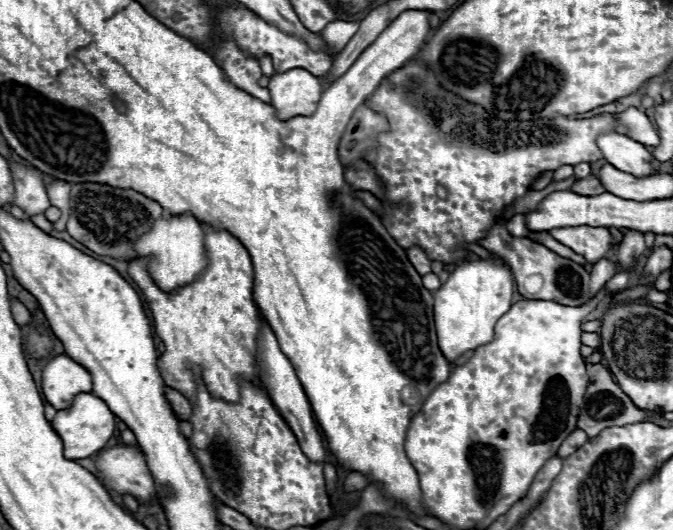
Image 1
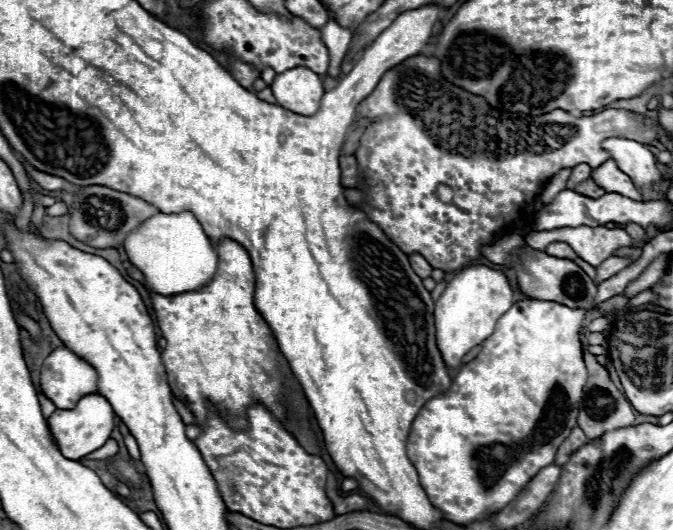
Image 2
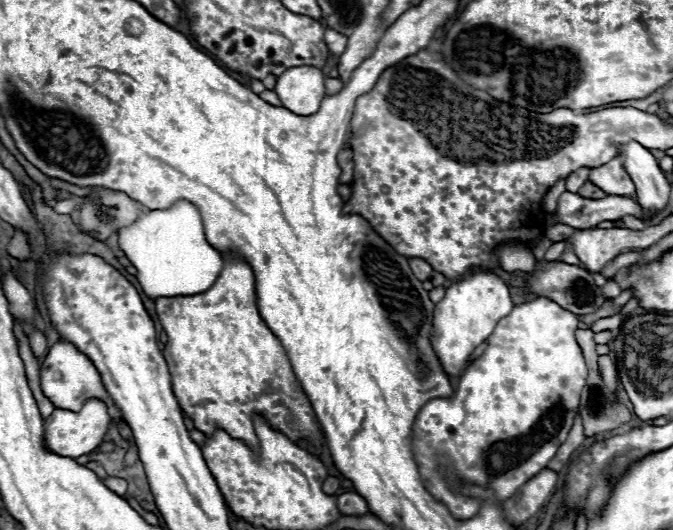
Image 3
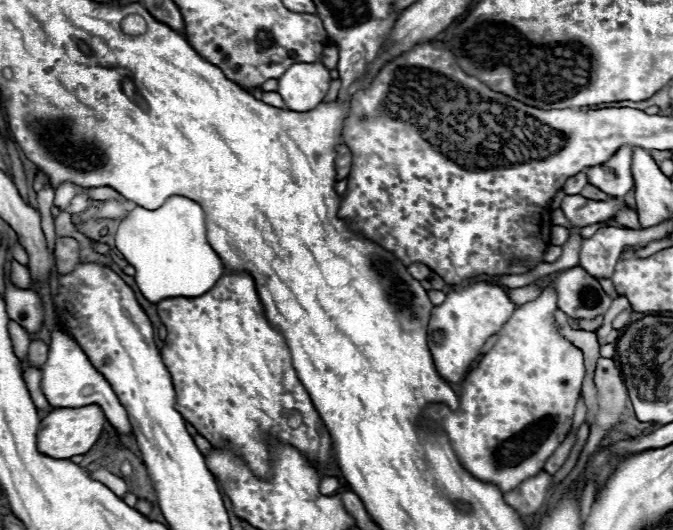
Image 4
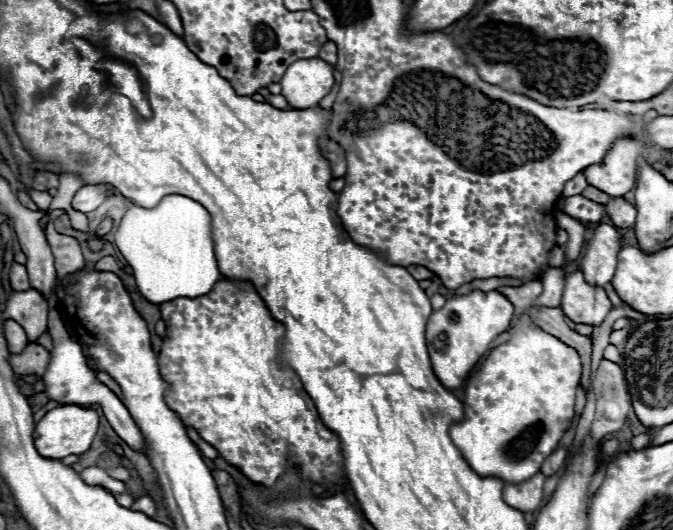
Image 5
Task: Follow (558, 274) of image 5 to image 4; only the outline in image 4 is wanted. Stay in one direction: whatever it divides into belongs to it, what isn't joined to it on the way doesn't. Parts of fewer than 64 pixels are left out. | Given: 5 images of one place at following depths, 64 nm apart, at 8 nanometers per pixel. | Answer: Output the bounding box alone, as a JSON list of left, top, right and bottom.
[420,285,586,494]

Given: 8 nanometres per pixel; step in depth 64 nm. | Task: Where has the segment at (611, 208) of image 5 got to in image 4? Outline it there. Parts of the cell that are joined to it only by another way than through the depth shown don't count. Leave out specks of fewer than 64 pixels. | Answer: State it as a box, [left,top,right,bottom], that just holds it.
[614,208,640,230]

